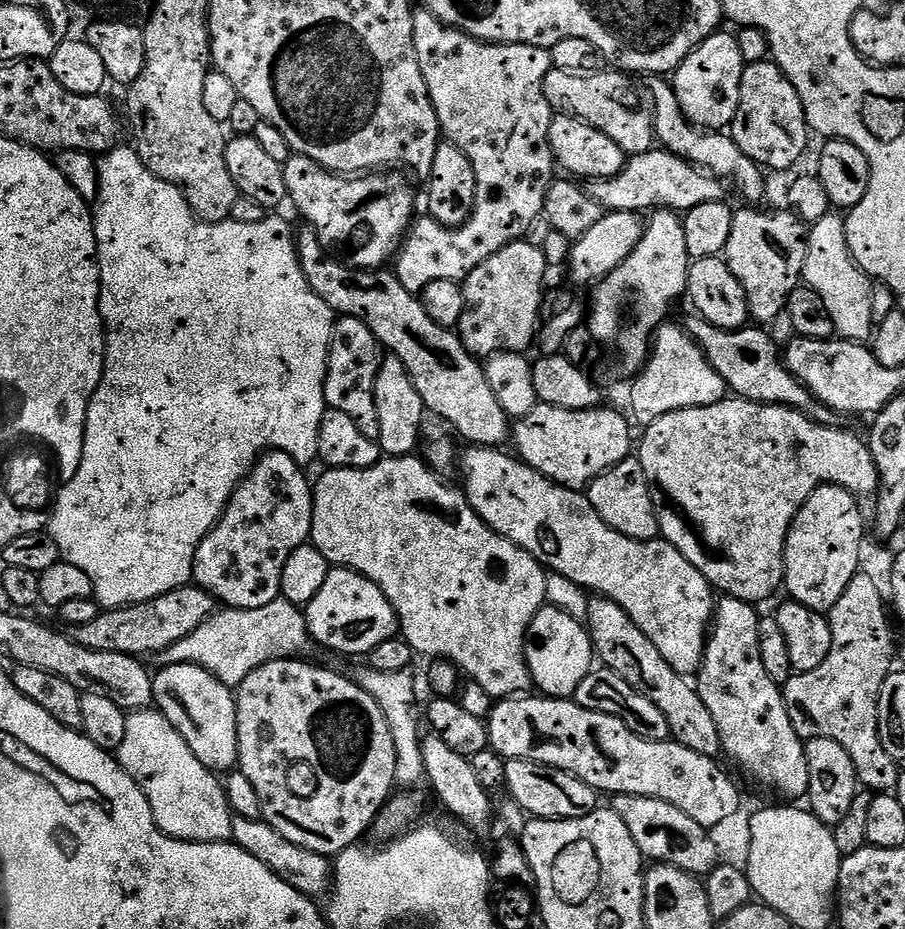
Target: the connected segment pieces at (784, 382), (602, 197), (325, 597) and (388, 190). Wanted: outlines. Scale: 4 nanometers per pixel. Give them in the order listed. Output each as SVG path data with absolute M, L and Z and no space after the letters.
M695 314L689 316L686 331L703 349L711 365L722 374L722 378L728 383L729 389L739 399L749 400L755 404L783 404L785 408L794 408L798 412L811 416L817 424L833 423L834 413L832 409L825 408L808 391L808 387L793 376L787 364L782 362L781 345L778 346L772 341L772 336L768 330L760 326L745 326L736 328L731 332L701 320Z
M660 146L653 147L646 154L627 157L624 169L618 174L610 178L587 181L586 187L588 193L607 211L641 214L648 214L653 210L671 210L683 214L694 206L702 206L702 202L724 200L726 196L726 184L720 177L696 167L690 161Z
M333 567L326 578L326 586L314 594L306 606L308 635L324 648L333 648L336 652L345 652L348 656L363 657L378 642L393 639L398 632L398 621L394 606L382 594L374 582L350 568Z
M294 154L290 159L288 159L287 164L284 165L284 177L286 178L286 186L288 187L288 200L291 201L291 203L296 203L297 210L304 215L303 223L317 232L317 236L320 239L322 247L324 247L328 253L335 256L341 263L347 264L349 268L383 269L385 265L387 265L387 260L389 263L389 261L395 257L396 253L400 251L400 245L403 244L404 237L408 234L408 229L411 228L414 223L414 215L412 216L412 211L416 208L416 196L412 193L411 186L408 185L409 177L401 174L399 171L377 170L371 174L360 174L355 178L349 178L344 174L327 172L321 164L315 164L310 158Z

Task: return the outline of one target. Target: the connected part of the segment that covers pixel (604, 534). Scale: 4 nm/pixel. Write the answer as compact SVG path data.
M468 446L463 449L462 464L464 460L468 477L462 483L462 491L477 516L493 532L512 540L519 548L525 548L537 562L552 572L562 574L562 578L570 578L570 582L589 593L618 602L618 606L634 618L634 626L638 626L638 630L642 630L642 634L658 646L658 654L670 662L675 672L686 677L699 672L700 663L704 661L704 641L708 638L718 603L708 579L697 568L690 566L690 562L686 562L686 558L682 558L682 554L670 546L668 540L635 540L626 538L626 534L618 534L618 530L606 526L606 522L598 518L598 510L594 510L583 491L563 488L553 480L547 480L541 472L515 455L507 456L506 453L498 448Z

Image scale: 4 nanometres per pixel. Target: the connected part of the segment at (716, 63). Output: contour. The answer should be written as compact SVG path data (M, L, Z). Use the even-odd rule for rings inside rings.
M730 31L715 32L694 49L671 77L682 114L697 128L724 130L738 114L738 98L742 90L742 74L746 65L735 35Z

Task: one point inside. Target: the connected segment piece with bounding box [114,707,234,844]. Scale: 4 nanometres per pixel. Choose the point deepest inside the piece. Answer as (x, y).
(187, 800)

